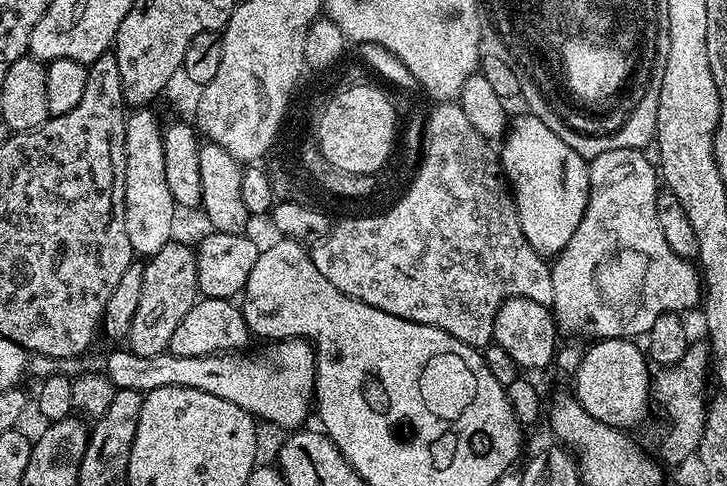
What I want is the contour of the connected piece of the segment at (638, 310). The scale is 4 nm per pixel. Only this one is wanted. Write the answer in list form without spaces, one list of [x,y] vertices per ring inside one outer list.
[[[619,148],[618,150],[606,150],[606,154],[598,154],[591,157],[588,166],[588,177],[590,178],[590,190],[588,191],[588,201],[582,222],[578,222],[578,230],[574,230],[574,238],[566,242],[566,246],[561,250],[559,256],[551,261],[552,281],[554,282],[554,302],[550,306],[550,311],[555,319],[556,327],[561,333],[569,332],[572,336],[592,336],[602,340],[615,340],[617,338],[640,338],[658,322],[658,318],[667,312],[684,314],[687,308],[692,308],[701,303],[702,300],[702,276],[697,265],[691,260],[684,260],[674,250],[670,250],[670,245],[666,243],[666,238],[662,235],[662,226],[658,226],[658,210],[656,209],[656,193],[658,191],[658,168],[644,157],[645,153],[638,148]]]

